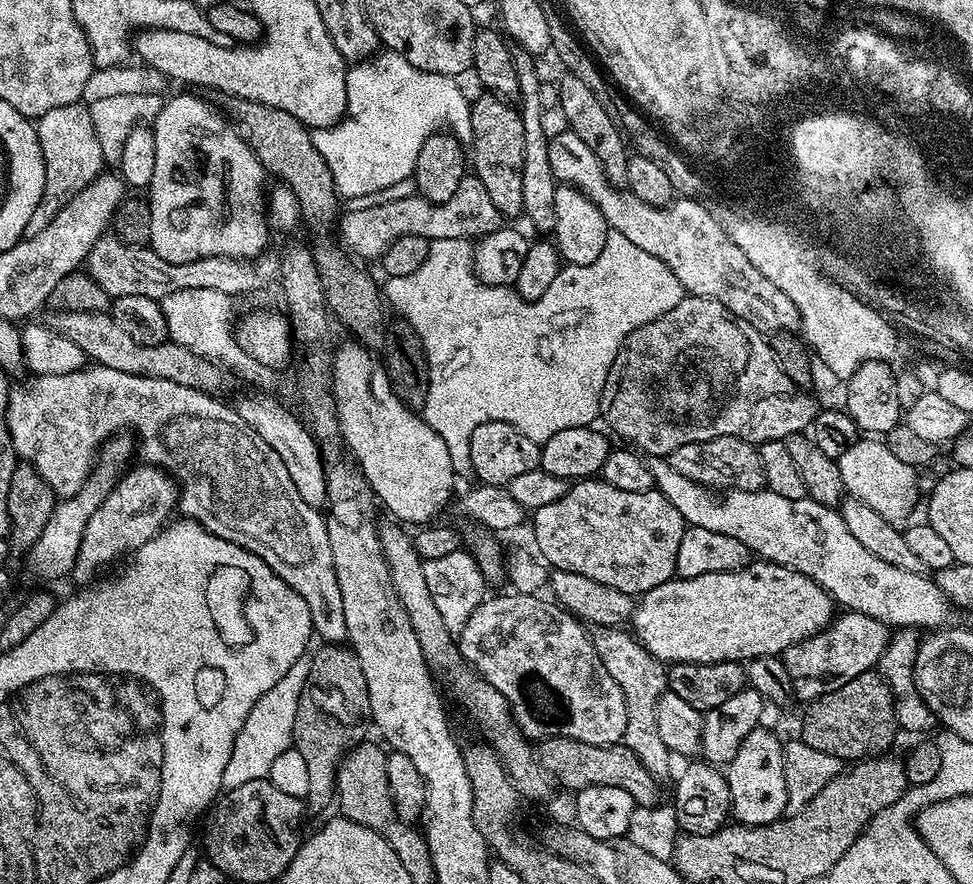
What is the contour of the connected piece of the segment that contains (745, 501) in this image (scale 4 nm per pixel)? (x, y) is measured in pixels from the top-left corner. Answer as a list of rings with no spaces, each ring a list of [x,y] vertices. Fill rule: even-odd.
[[[654,456],[648,460],[648,469],[652,475],[652,482],[655,491],[661,492],[666,498],[666,502],[670,502],[670,506],[674,506],[674,510],[678,510],[678,514],[682,514],[685,525],[693,528],[701,528],[702,530],[714,530],[714,534],[726,534],[730,538],[738,538],[738,542],[745,544],[749,553],[755,554],[761,560],[771,560],[774,564],[781,564],[787,568],[793,568],[796,572],[806,574],[806,578],[810,578],[814,582],[818,582],[818,586],[822,586],[828,591],[829,596],[841,609],[850,612],[861,612],[870,618],[874,618],[878,622],[888,625],[889,629],[899,630],[902,628],[914,628],[917,630],[939,630],[949,623],[948,620],[954,613],[954,605],[942,594],[942,590],[938,590],[935,579],[931,575],[924,572],[911,572],[910,570],[898,570],[898,566],[890,566],[890,562],[882,562],[882,558],[874,558],[874,554],[870,554],[870,550],[866,550],[866,546],[862,546],[862,542],[858,542],[858,538],[854,538],[854,534],[850,534],[850,530],[846,530],[846,522],[840,517],[839,511],[835,507],[827,504],[819,504],[810,499],[795,500],[794,498],[782,498],[782,494],[774,494],[767,490],[759,492],[737,492],[735,490],[725,491],[723,494],[714,494],[713,489],[708,488],[705,484],[694,482],[690,478],[686,478],[682,474],[678,474],[678,470],[674,470],[674,466],[670,466],[670,462],[663,456]]]

